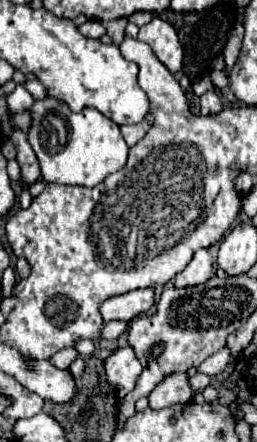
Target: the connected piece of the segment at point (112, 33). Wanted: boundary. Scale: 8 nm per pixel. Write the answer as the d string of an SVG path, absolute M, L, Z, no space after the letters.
M122 17L111 21L102 21L101 23L106 28L107 34L113 43L120 44L123 41L128 18Z

